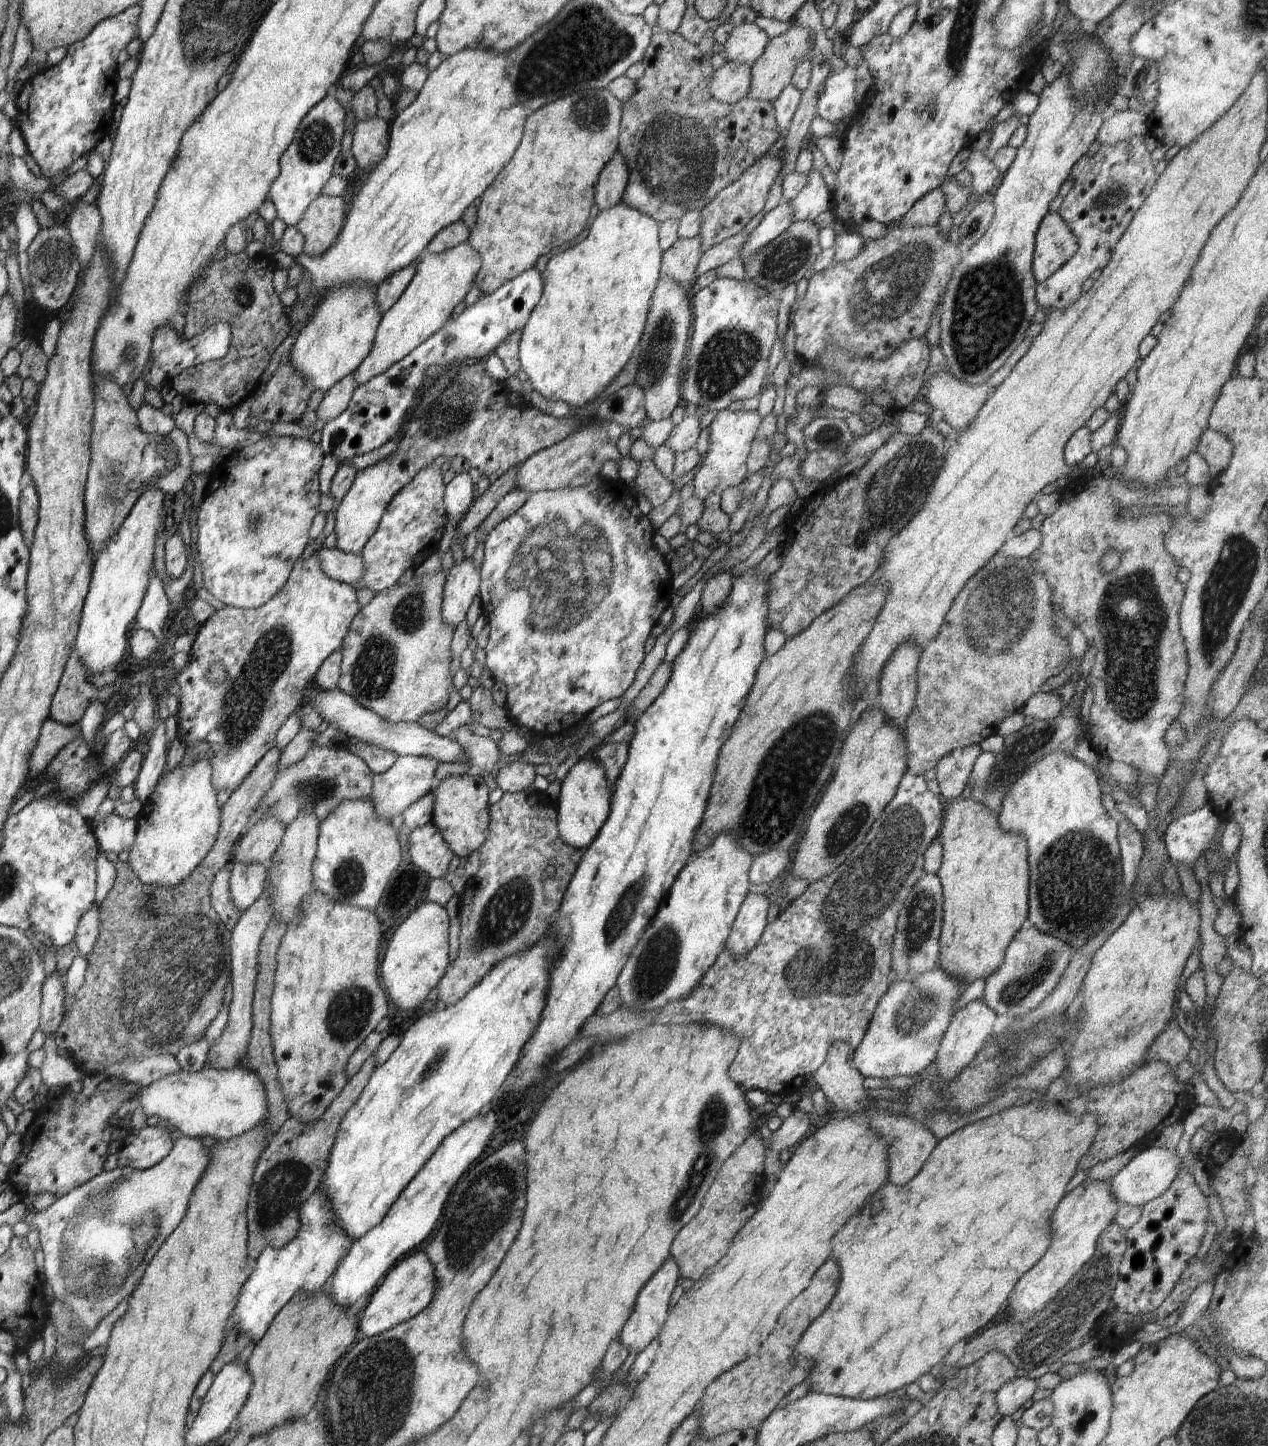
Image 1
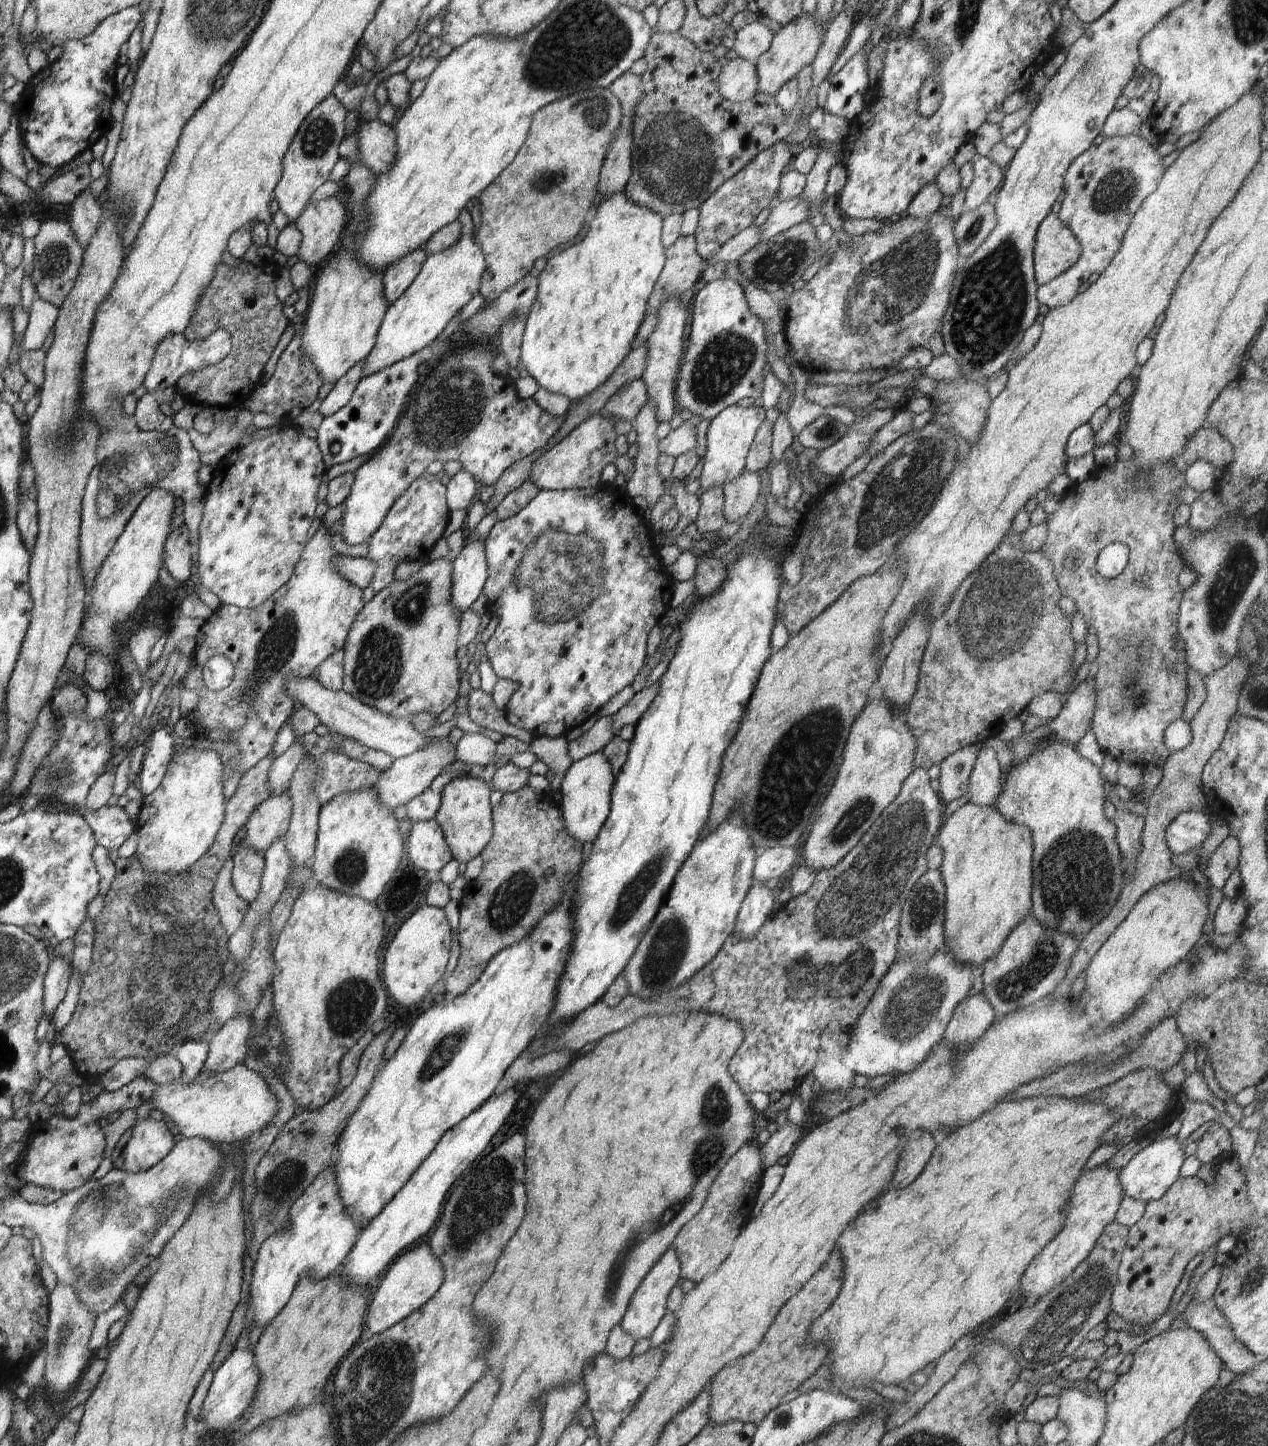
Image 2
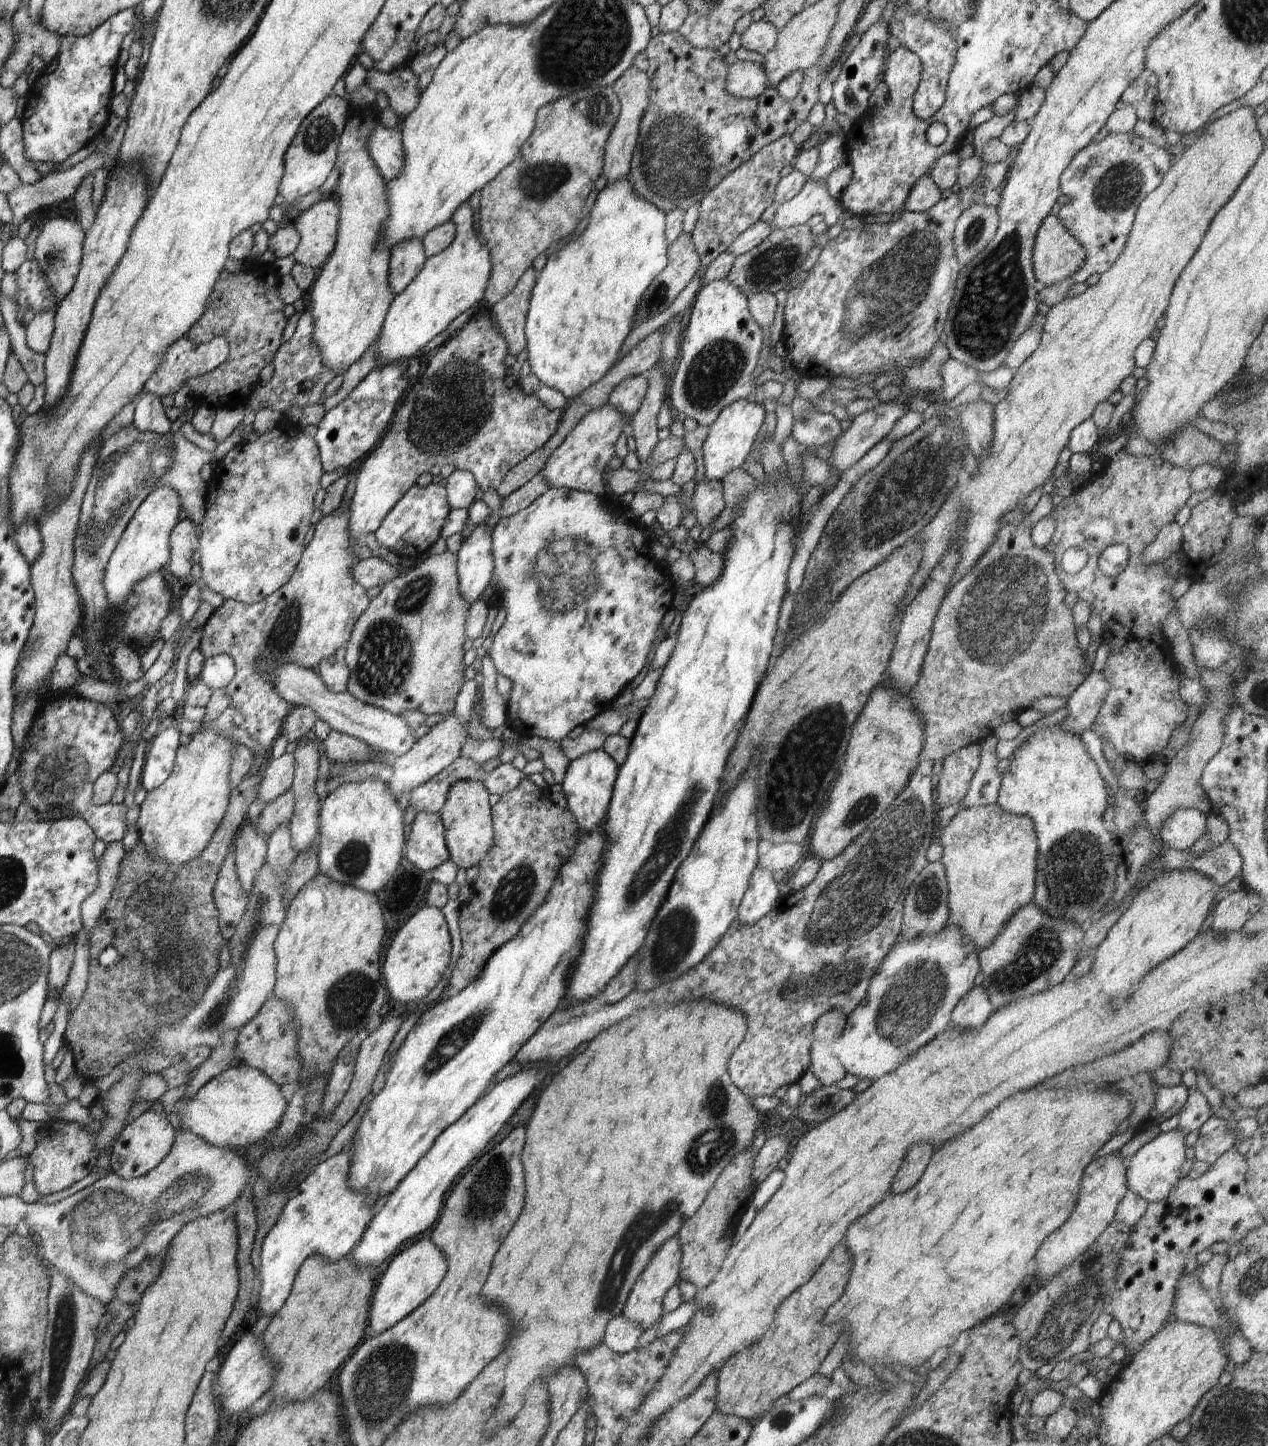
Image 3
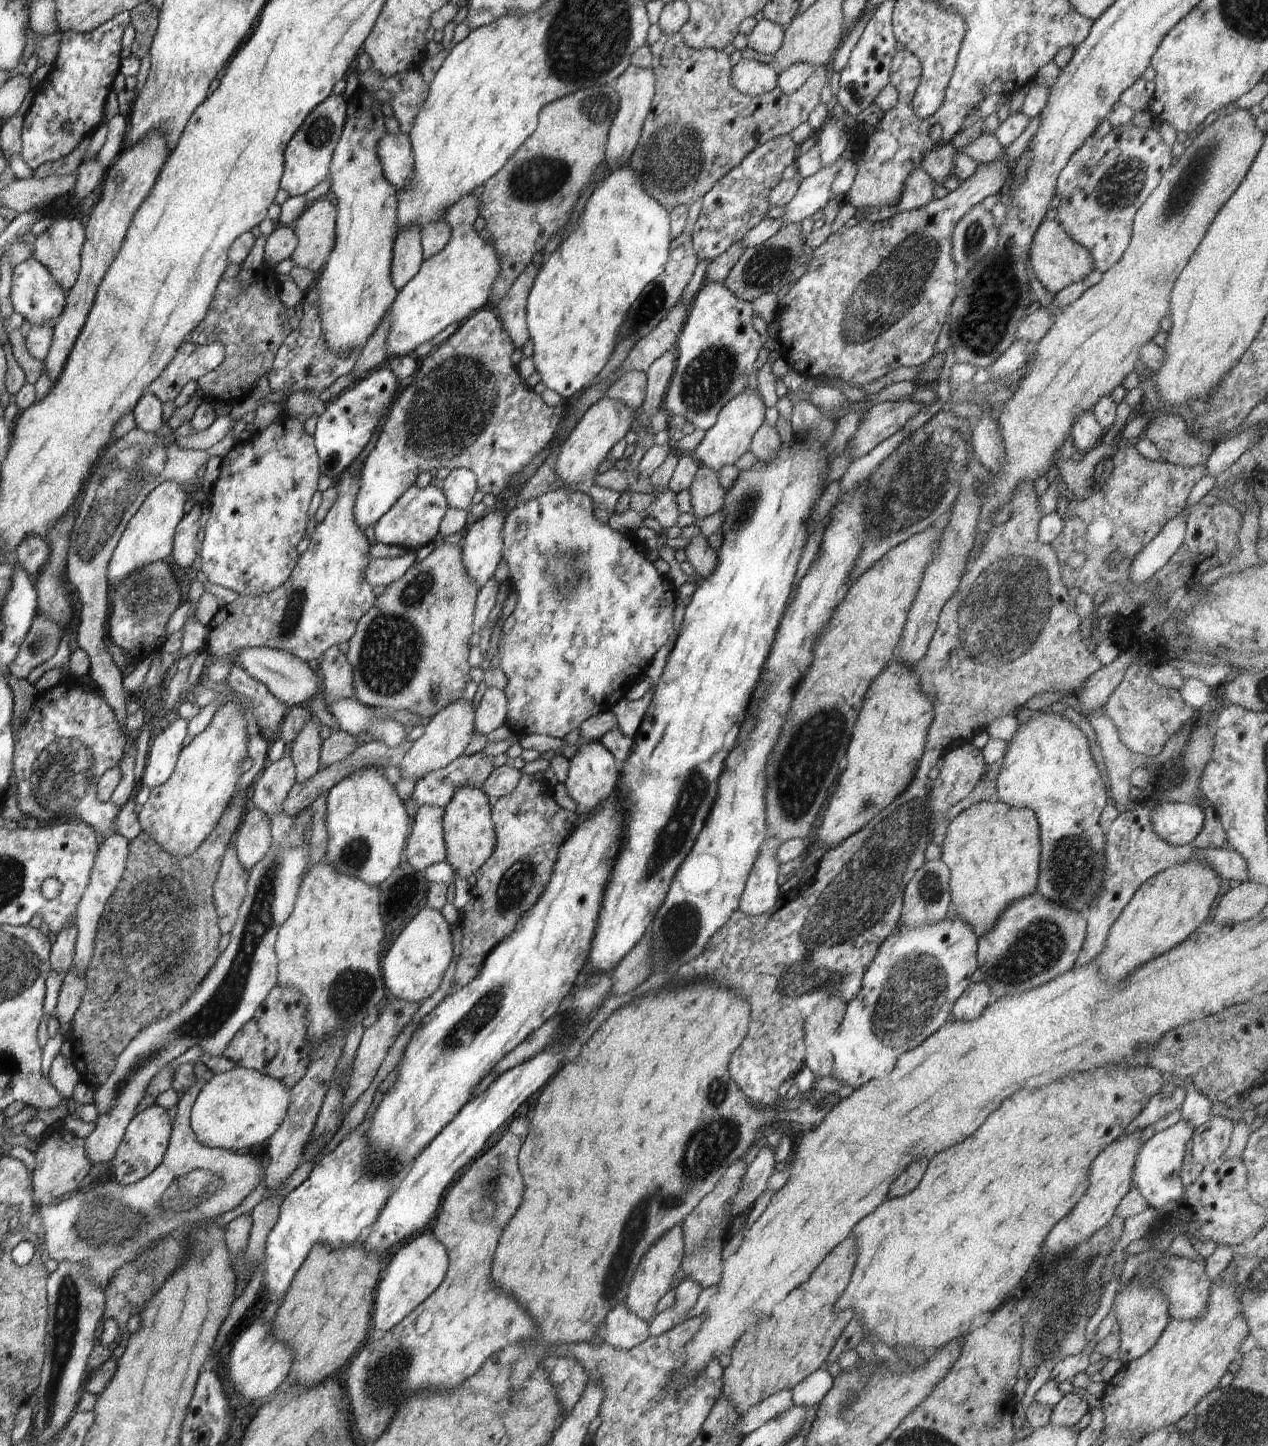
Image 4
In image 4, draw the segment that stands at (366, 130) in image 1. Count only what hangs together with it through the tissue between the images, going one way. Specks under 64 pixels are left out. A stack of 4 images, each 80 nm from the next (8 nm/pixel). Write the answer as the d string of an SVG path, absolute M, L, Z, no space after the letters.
M402 132L386 133L377 146L385 177L396 190L406 189L414 174L414 157L409 136Z

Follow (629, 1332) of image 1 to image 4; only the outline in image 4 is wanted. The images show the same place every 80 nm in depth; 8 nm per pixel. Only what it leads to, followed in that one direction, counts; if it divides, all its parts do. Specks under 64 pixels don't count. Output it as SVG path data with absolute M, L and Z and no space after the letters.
M682 1223L675 1224L667 1230L652 1246L649 1246L644 1258L640 1259L636 1272L628 1285L625 1303L627 1309L638 1315L640 1319L651 1322L656 1316L656 1305L660 1298L671 1290L672 1279L675 1272L681 1268L684 1256L684 1239Z

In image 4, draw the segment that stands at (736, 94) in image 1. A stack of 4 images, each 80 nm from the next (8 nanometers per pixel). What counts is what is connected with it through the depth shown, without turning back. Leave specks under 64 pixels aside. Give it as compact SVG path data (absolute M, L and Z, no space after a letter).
M740 59L732 67L732 86L742 94L758 96L778 87L779 74L773 65L755 59Z

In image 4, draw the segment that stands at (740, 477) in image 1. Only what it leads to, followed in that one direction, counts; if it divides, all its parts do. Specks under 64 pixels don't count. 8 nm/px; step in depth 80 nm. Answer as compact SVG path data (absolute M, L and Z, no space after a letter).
M747 384L746 390L732 397L718 413L717 421L710 430L706 431L704 438L690 453L698 462L716 472L726 465L734 465L734 462L750 448L752 435L765 421L766 410L761 395L753 385Z

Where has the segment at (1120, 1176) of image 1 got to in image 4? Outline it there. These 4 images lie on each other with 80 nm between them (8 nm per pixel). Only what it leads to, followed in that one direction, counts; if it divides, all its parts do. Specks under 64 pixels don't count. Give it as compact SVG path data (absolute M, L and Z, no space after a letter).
M1181 1118L1174 1126L1157 1132L1141 1146L1135 1162L1133 1184L1138 1187L1149 1206L1156 1210L1161 1209L1167 1202L1176 1202L1183 1197L1180 1170L1186 1144L1192 1138L1193 1132L1193 1126Z

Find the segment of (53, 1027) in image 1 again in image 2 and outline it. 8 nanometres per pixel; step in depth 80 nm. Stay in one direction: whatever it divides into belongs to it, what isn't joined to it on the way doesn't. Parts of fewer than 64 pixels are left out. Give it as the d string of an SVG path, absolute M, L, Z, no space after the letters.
M56 955L49 962L43 982L43 1012L49 1020L56 1007L64 1000L71 973L71 963L64 956Z

